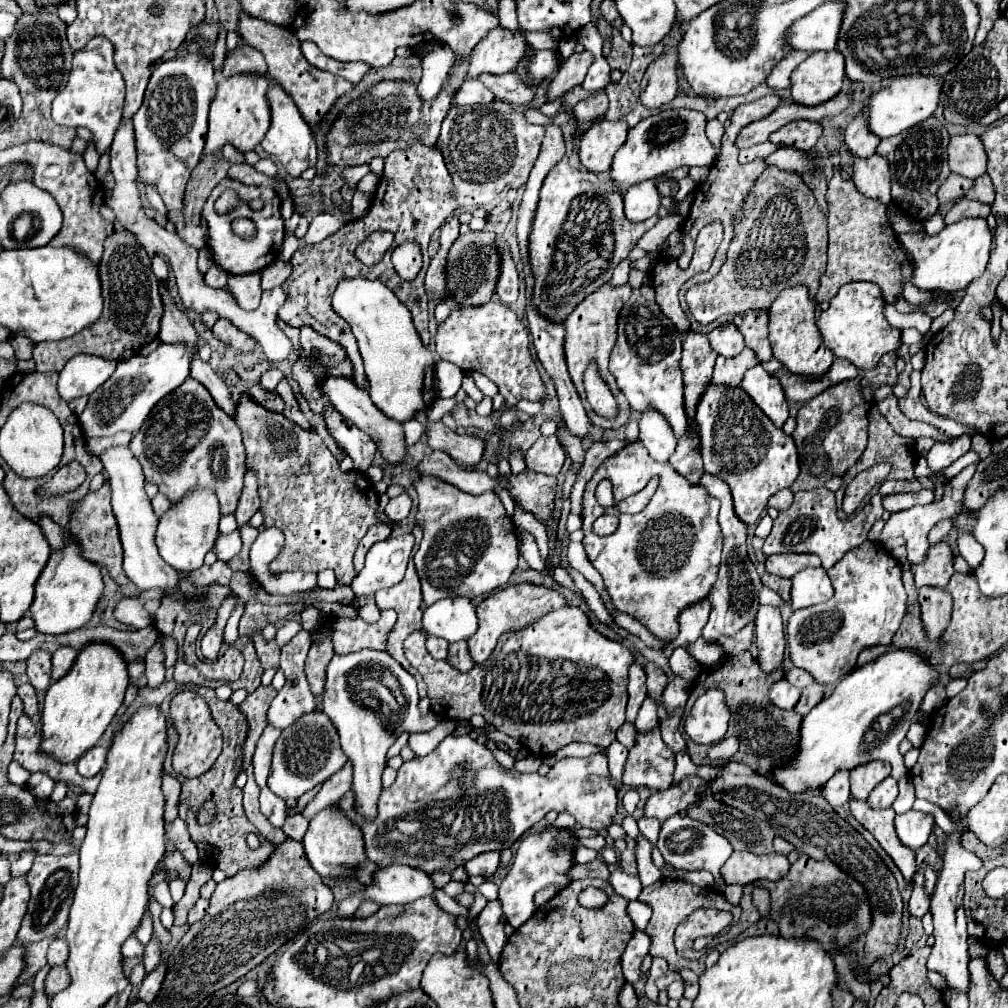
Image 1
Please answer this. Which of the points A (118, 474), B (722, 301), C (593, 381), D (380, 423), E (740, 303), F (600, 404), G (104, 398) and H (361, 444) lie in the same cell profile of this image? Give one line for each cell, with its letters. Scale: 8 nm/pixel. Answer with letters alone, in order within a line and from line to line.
A
B E
C F
D
G
H

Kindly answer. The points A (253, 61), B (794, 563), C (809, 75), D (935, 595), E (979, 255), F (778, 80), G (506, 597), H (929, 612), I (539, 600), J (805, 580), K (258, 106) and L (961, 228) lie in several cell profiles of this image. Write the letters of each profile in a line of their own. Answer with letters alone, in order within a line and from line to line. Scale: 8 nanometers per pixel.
A
B
C
D H
E L
F
G I
J
K

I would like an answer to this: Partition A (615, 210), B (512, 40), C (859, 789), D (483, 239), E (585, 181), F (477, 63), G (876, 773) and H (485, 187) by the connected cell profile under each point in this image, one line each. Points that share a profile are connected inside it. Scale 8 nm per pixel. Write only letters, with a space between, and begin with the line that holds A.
A E
B F
C G
D
H

